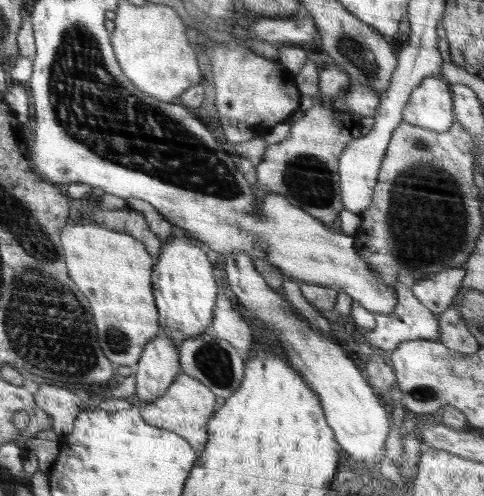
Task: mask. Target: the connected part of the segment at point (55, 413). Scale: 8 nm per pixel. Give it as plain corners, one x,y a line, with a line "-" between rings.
42,384
34,395
35,403
53,418
51,429
59,436
68,434
79,415
80,403
90,398
85,388
62,387

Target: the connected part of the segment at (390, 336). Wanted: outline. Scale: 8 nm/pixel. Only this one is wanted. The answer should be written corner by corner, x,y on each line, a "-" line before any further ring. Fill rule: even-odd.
397,282
395,288
397,294
397,303
395,309
390,314
373,313
375,320
374,329
355,329
355,338
357,341
391,352
404,341
416,339
436,340
439,337
439,320
426,308
413,294
411,287
407,284

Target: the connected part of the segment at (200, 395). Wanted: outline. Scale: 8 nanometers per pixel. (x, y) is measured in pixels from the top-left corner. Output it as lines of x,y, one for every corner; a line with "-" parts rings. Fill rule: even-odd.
180,372
168,390
154,402
138,405
142,410
143,418
156,428
171,430
185,438
200,454
204,451
207,441
207,422
215,413
216,395
203,383
188,374

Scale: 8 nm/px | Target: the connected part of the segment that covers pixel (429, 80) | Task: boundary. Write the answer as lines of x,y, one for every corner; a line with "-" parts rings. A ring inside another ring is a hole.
427,76
410,93
402,117
414,126
443,133
455,121
452,111
450,84
439,76

